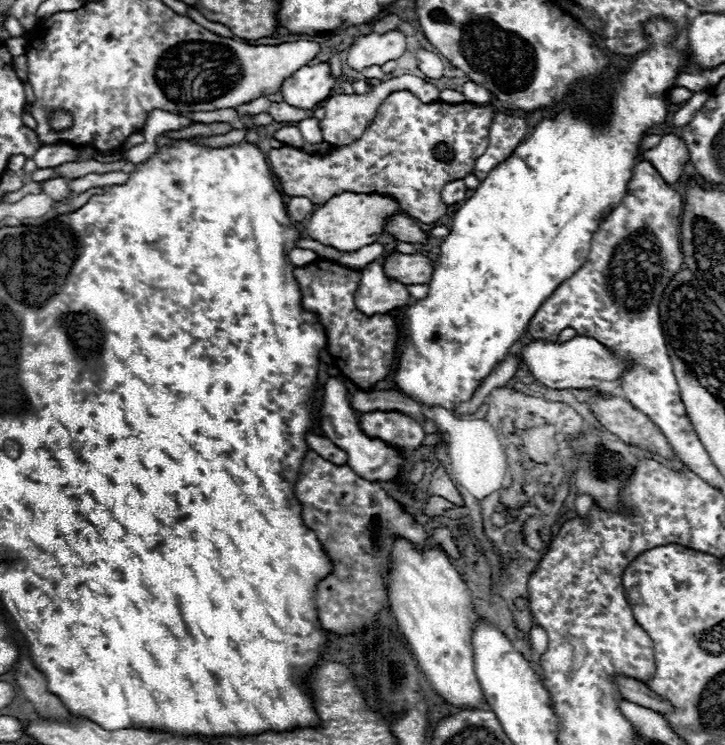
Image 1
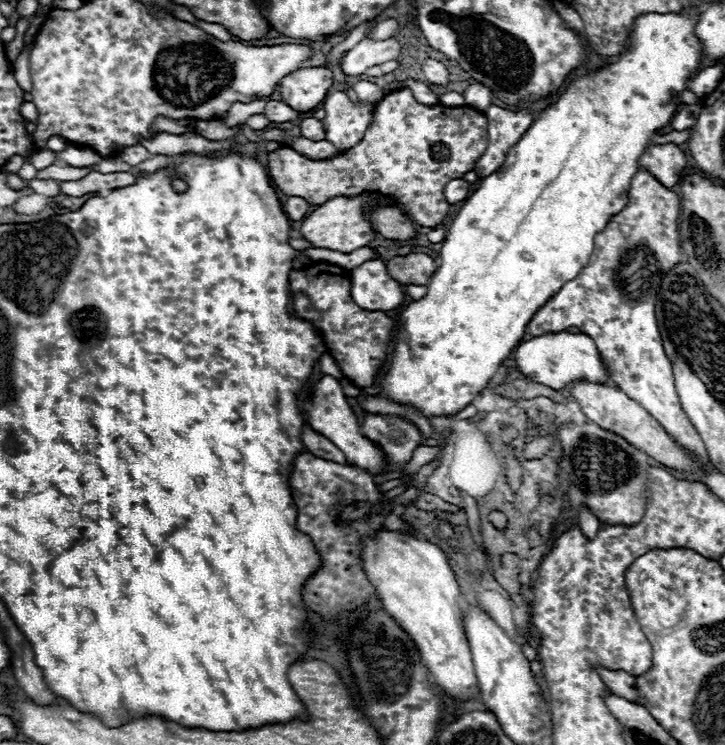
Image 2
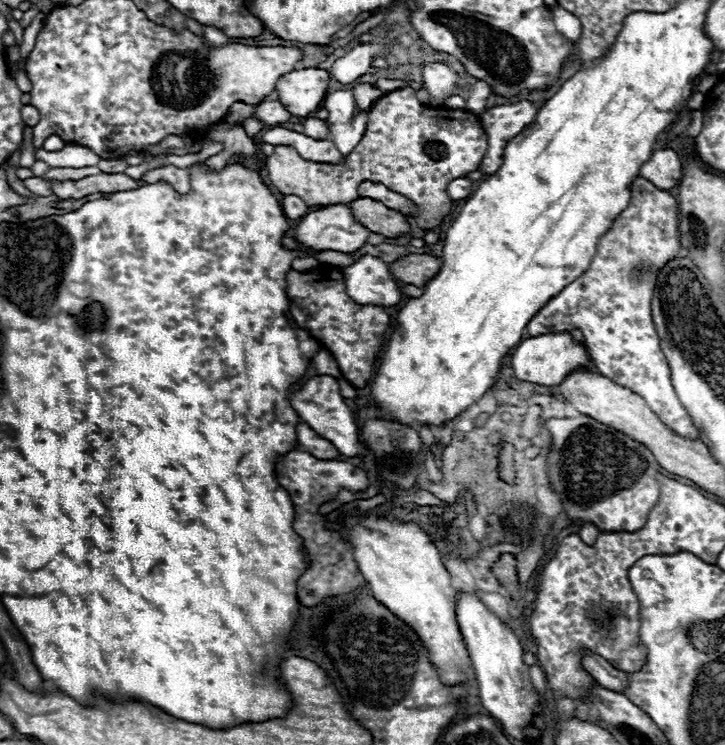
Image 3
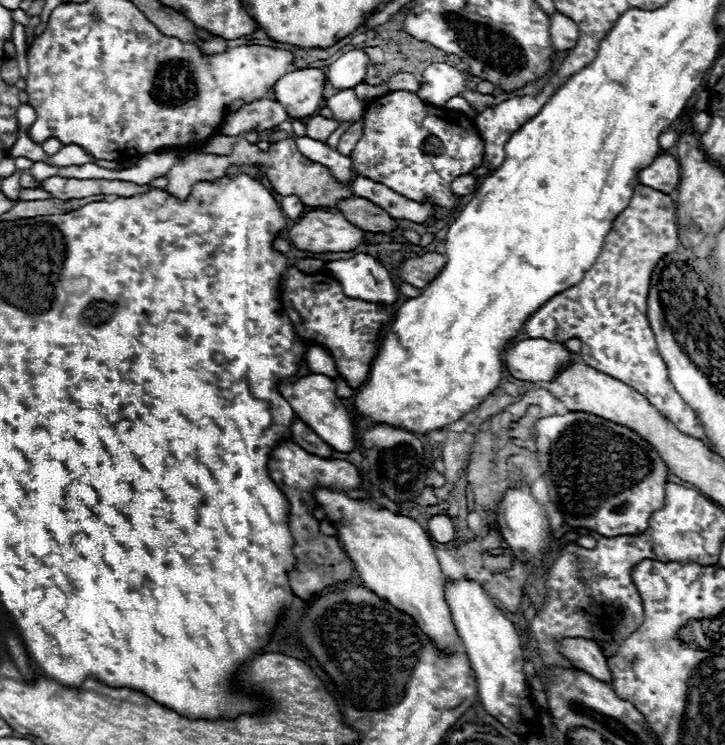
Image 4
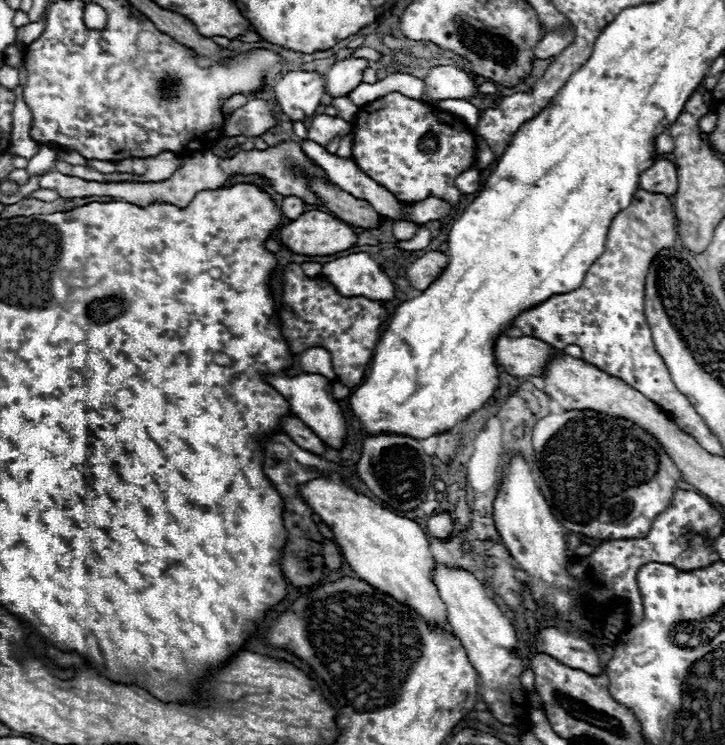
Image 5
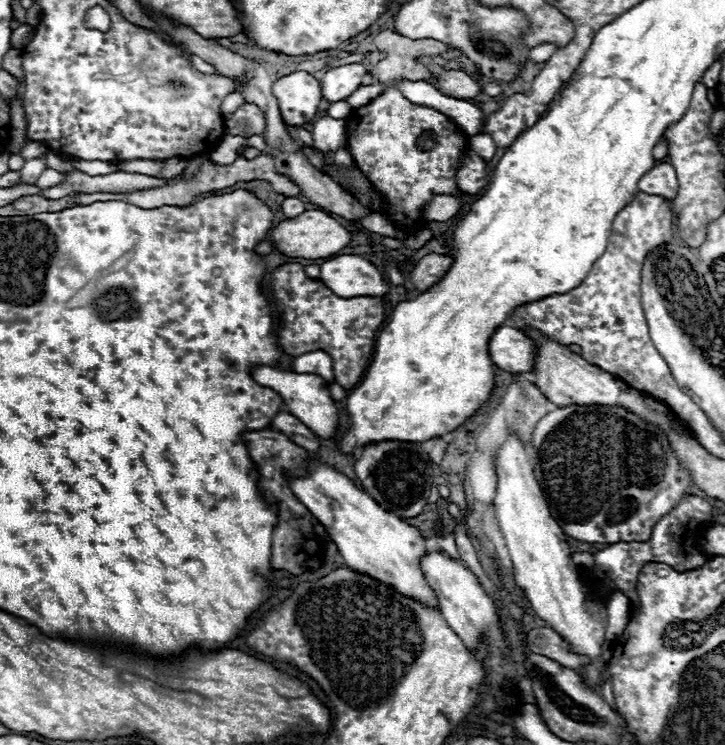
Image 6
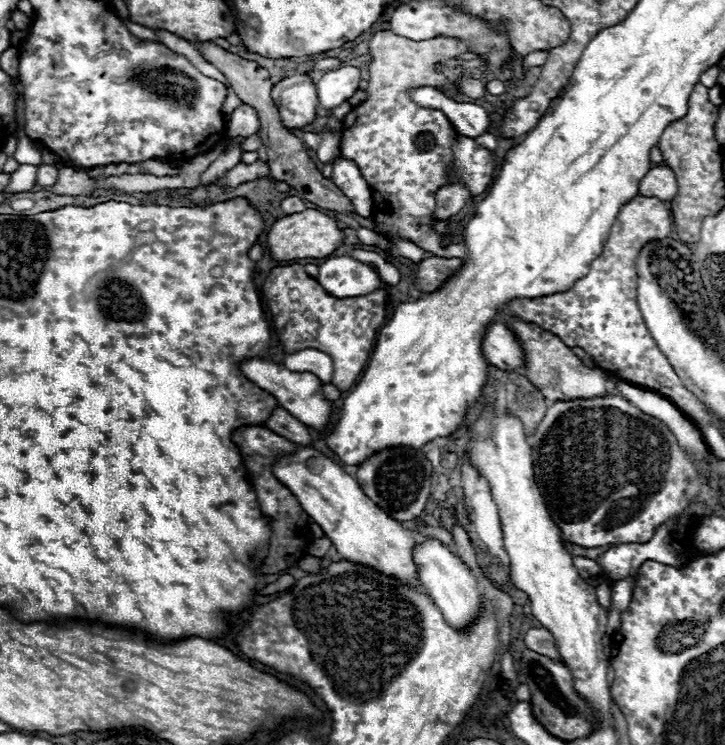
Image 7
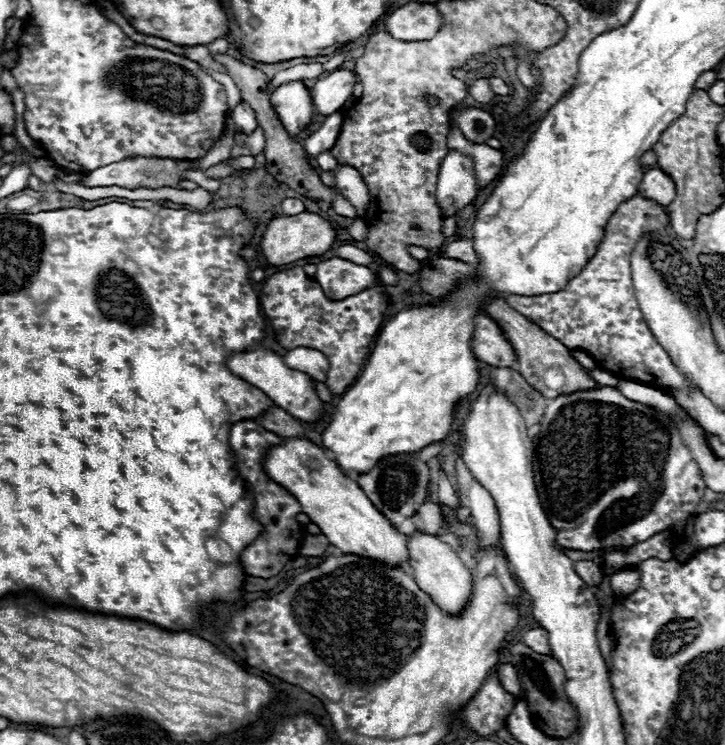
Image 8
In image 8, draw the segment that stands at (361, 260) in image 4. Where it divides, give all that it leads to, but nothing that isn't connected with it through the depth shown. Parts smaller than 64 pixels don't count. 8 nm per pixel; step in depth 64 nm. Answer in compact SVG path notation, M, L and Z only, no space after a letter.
M330 258L318 264L314 280L324 288L330 300L344 300L376 286L376 276L370 268L354 264L344 258Z

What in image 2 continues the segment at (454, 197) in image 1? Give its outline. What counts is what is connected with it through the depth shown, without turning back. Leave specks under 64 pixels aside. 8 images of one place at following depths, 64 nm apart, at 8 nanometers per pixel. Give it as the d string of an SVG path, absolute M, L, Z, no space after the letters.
M456 178L452 182L446 184L444 188L444 198L448 204L456 204L460 200L466 200L468 198L468 192L470 192L470 184L462 178Z

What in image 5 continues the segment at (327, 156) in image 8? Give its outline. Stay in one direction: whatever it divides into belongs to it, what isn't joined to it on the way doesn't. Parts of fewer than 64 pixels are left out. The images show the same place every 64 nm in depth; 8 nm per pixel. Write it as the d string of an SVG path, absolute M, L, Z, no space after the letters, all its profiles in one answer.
M314 116L308 126L308 138L326 146L334 136L346 136L350 132L350 122L334 116Z

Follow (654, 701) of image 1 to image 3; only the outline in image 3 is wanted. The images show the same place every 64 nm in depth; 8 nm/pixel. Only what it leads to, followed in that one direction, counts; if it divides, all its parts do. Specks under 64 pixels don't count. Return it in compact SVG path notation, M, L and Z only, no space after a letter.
M592 654L592 656L586 656L582 660L582 664L584 664L584 670L588 670L588 672L592 672L592 676L596 676L596 682L600 686L614 690L614 692L624 692L628 688L626 672L612 668L604 658Z

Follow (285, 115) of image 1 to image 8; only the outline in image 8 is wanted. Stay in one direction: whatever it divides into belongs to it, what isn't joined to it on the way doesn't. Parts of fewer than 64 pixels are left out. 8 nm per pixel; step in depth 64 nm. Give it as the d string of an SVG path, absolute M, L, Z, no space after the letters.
M246 102L238 104L238 106L232 110L232 116L230 116L230 118L232 118L234 128L236 128L238 134L252 134L252 132L256 130L256 126L258 126L256 114L254 114L254 110L250 108L250 104L246 104Z

